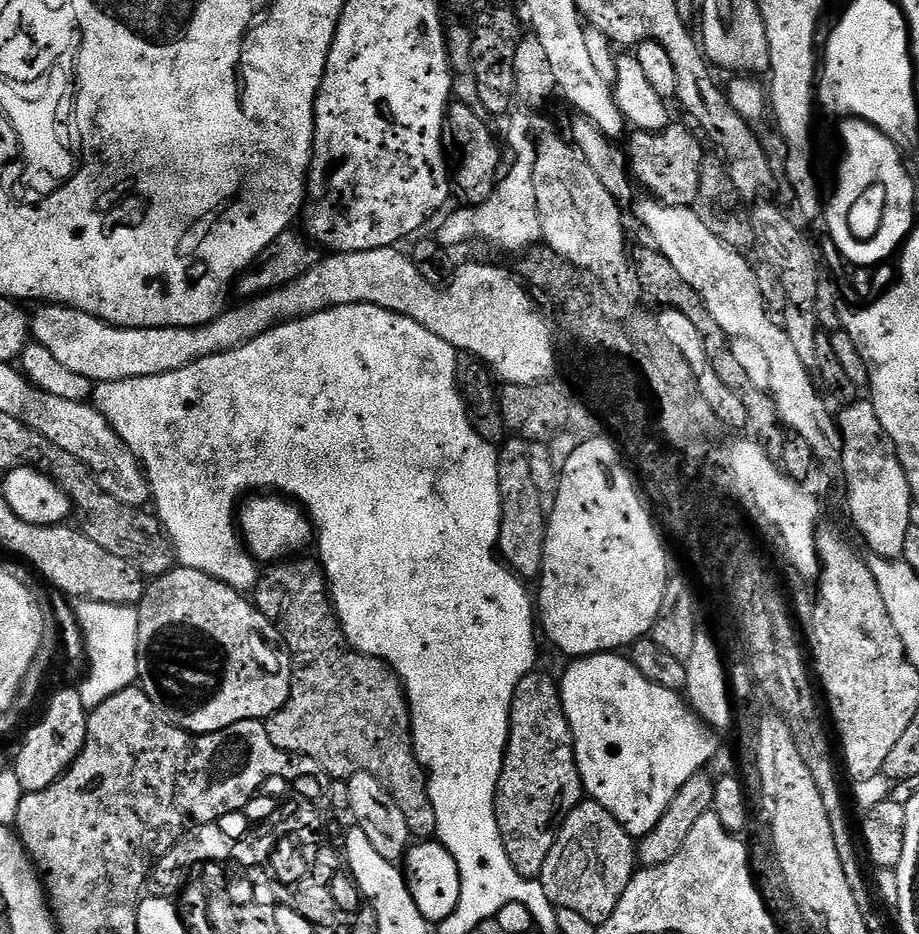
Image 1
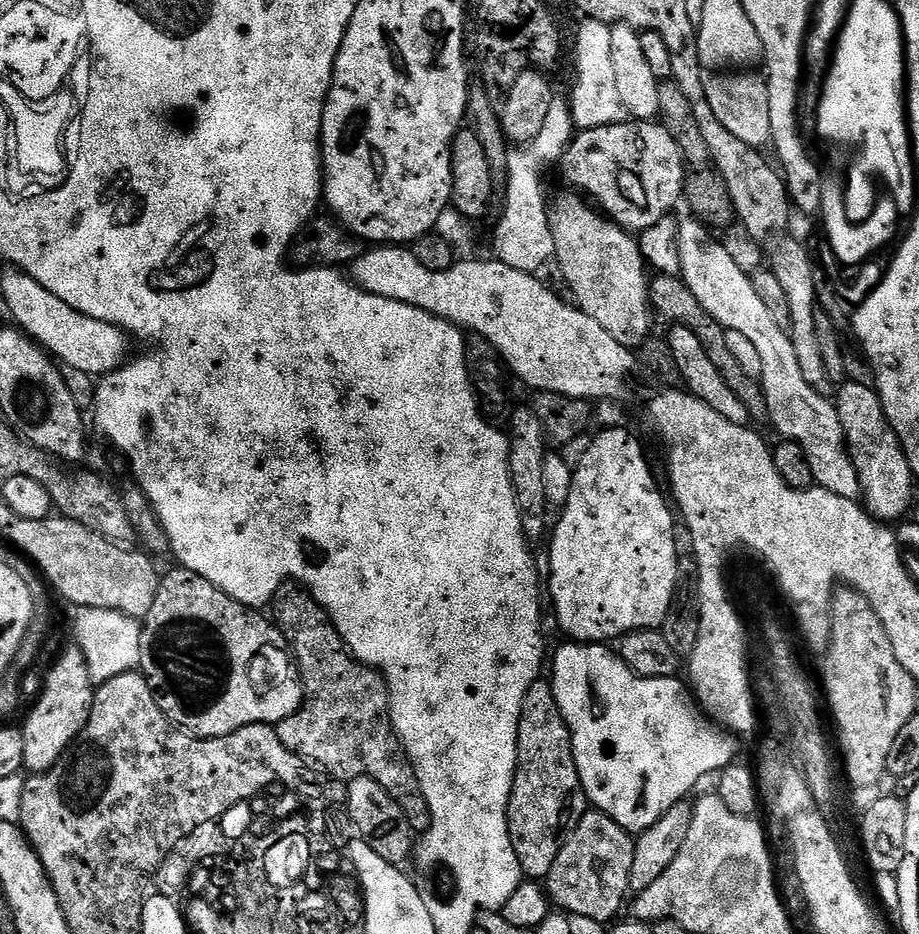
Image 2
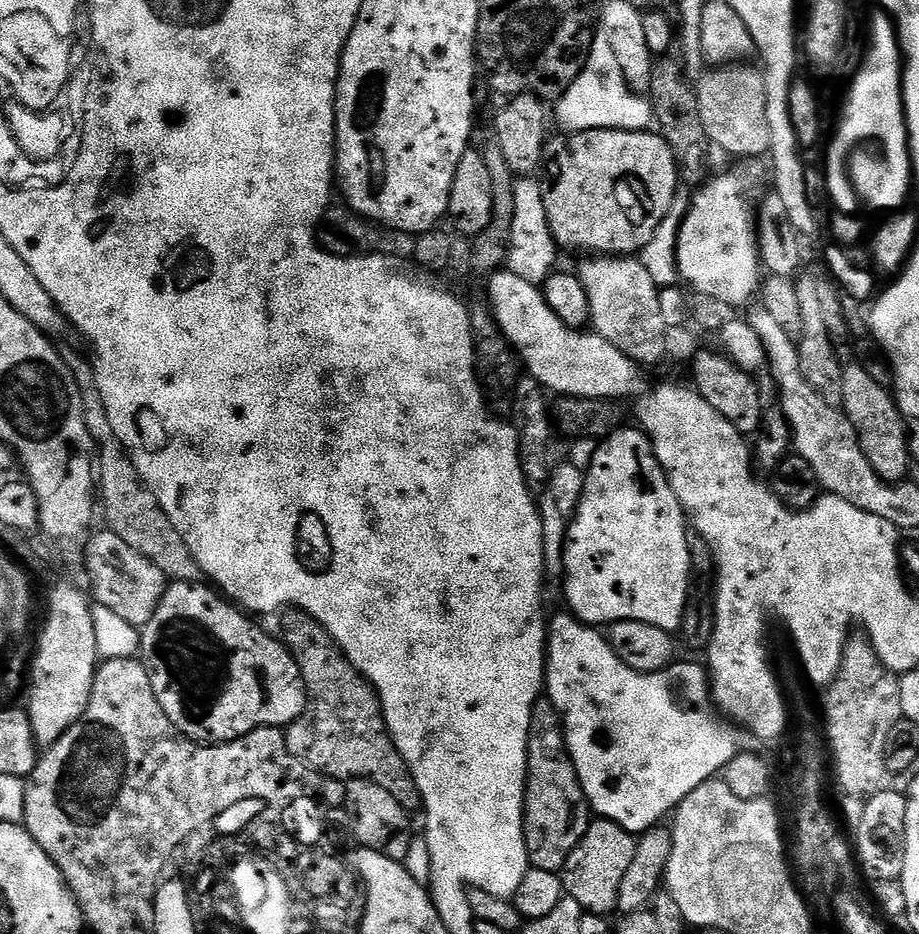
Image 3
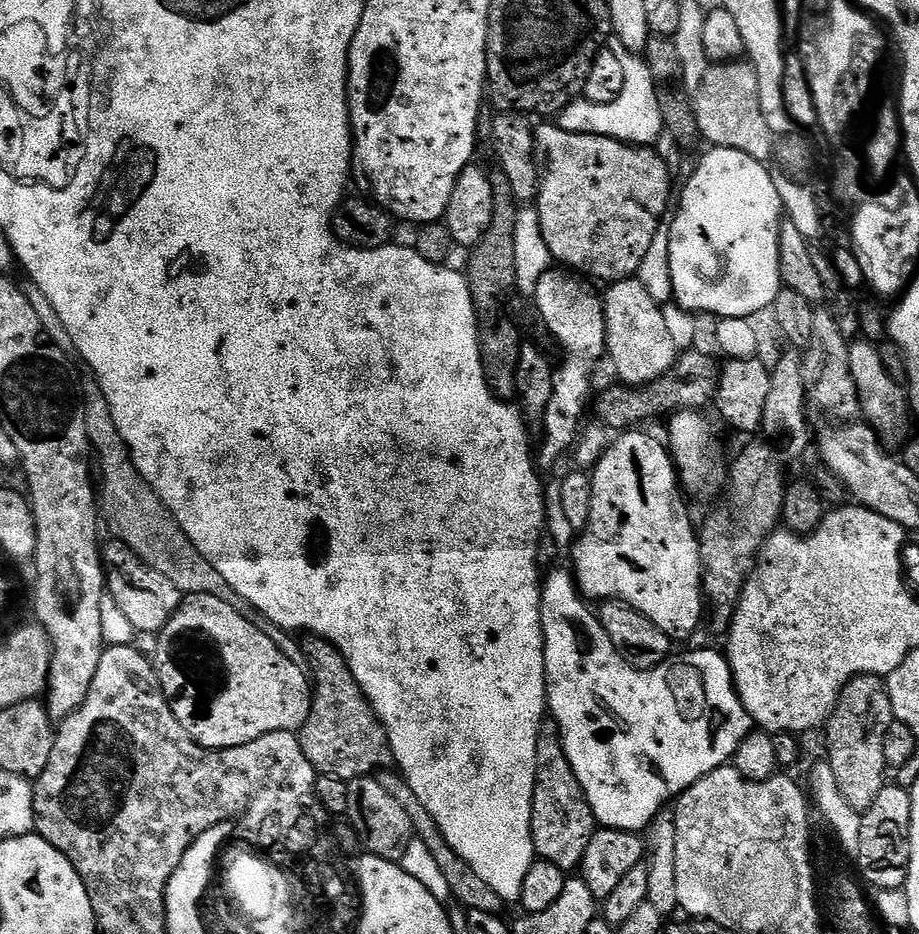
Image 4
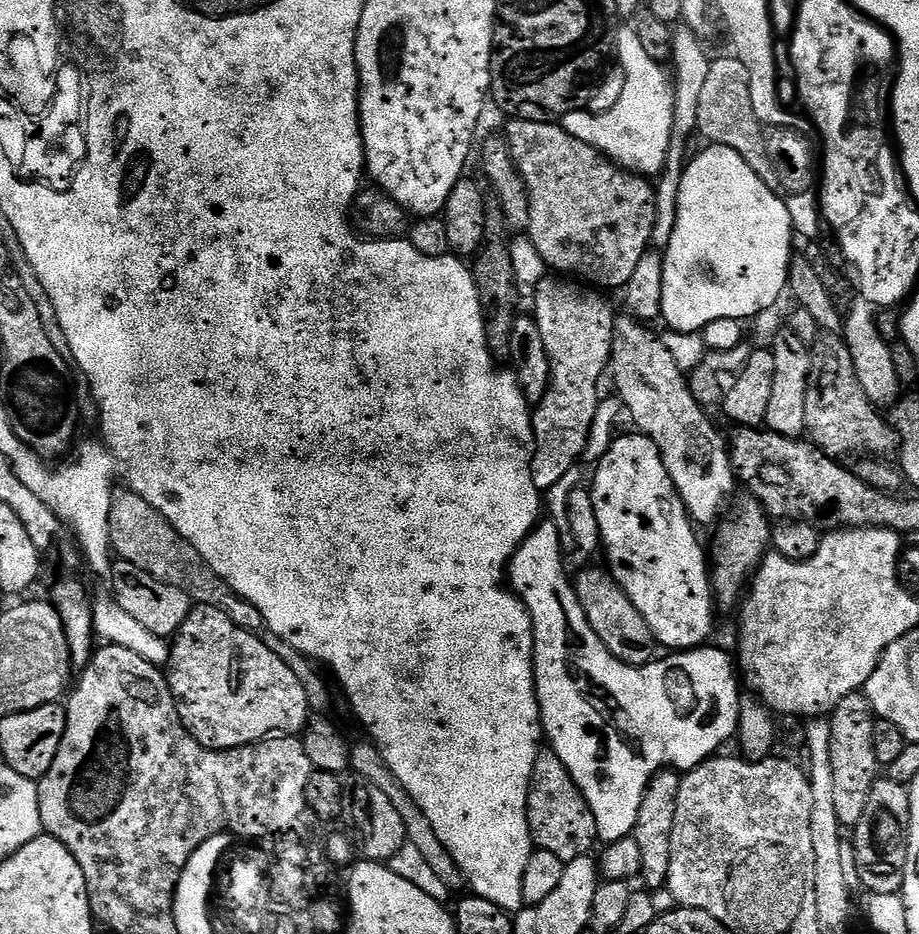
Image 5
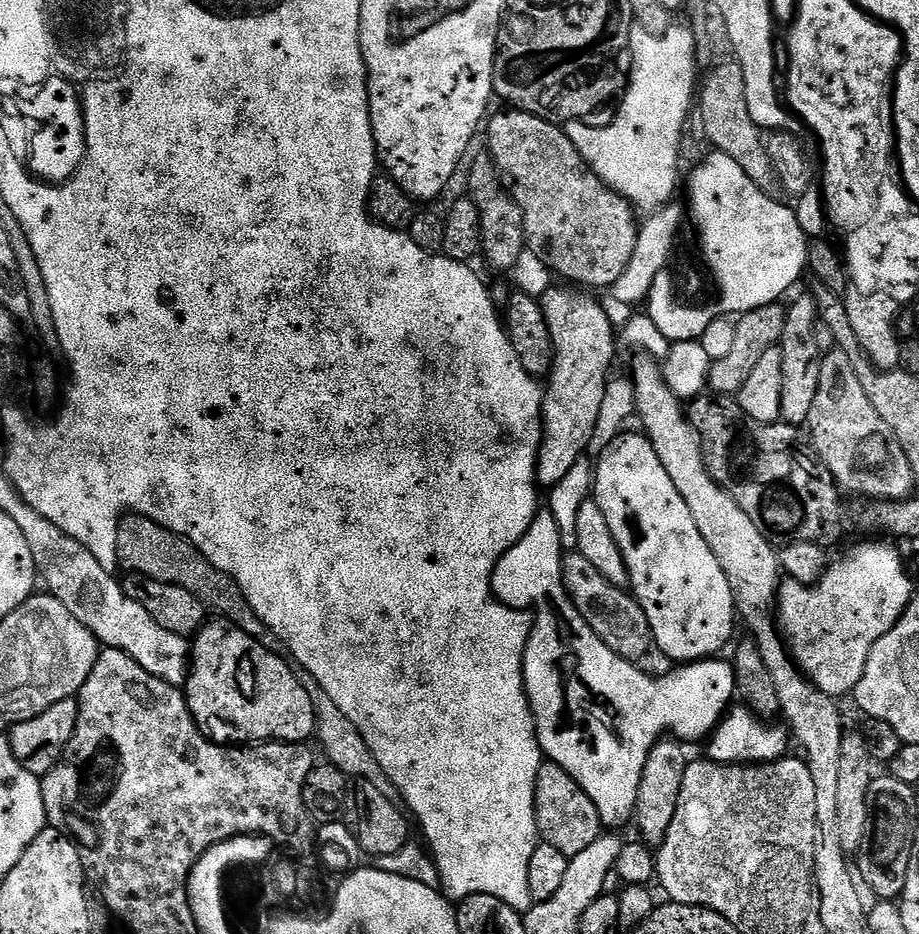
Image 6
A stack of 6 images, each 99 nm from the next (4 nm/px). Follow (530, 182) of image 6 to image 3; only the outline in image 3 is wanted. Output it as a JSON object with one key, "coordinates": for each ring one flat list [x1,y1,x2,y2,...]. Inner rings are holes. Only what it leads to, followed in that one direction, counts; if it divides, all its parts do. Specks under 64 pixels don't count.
{"coordinates":[[599,128,598,130,586,130,585,132,573,132,571,134,553,135,544,146,544,163,542,165,542,184,546,208,546,220,549,222,550,234,557,249,568,252,584,252,580,254,599,254,602,256,630,256,635,257,644,246,654,237,659,223,666,217,670,204,674,199,676,185,681,183,679,171,676,167,674,150,664,137,656,130,631,132,630,130,614,130,613,128]]}

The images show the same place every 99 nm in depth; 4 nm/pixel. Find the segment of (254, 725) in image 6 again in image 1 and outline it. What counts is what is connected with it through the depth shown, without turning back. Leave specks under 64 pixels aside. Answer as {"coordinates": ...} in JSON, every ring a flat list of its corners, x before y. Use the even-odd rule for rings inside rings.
{"coordinates":[[176,566,172,571,164,576,155,577,145,587,144,597,140,599,138,605,140,617,138,618,138,684,143,688,145,694,159,706,161,712,180,728,185,728,187,732,217,732,226,730,238,722,247,720,267,721,290,698,292,689,292,655,283,643,282,633,273,621,262,615,259,608,245,593,237,592,236,589,210,578,210,574,202,574,202,570,190,570,183,566]]}

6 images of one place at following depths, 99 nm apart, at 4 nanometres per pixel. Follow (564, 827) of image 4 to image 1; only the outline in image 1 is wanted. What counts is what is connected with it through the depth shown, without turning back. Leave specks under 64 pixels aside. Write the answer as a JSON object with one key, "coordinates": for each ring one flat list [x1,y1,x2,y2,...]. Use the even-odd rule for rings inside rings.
{"coordinates":[[533,670,526,674,526,678,522,678,522,682,518,682,518,690,514,694,508,731,508,753,504,756,496,791,496,817,502,842,506,846,506,854,510,854,514,870,518,870,518,874,522,874,524,879,534,880,542,874,542,866,546,866,546,854,550,854,557,832,564,825,570,810,574,810,574,806,578,806,585,796,584,783,576,765,570,722,566,718,566,710,560,697,560,685,544,671]]}

